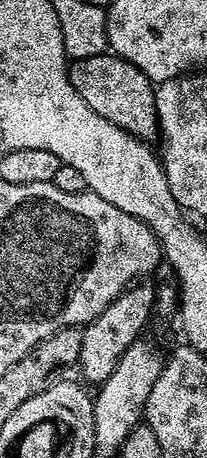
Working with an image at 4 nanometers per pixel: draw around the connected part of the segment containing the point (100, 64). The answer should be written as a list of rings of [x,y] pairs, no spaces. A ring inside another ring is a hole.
[[[104,53],[86,59],[74,59],[69,63],[69,80],[79,93],[79,97],[83,97],[83,101],[87,101],[87,105],[91,105],[91,109],[95,109],[99,117],[119,125],[119,129],[123,129],[128,135],[134,135],[136,139],[142,141],[149,141],[152,140],[152,135],[154,138],[158,134],[154,84],[149,82],[148,77],[138,67],[131,65],[126,59],[121,59],[112,53]]]

